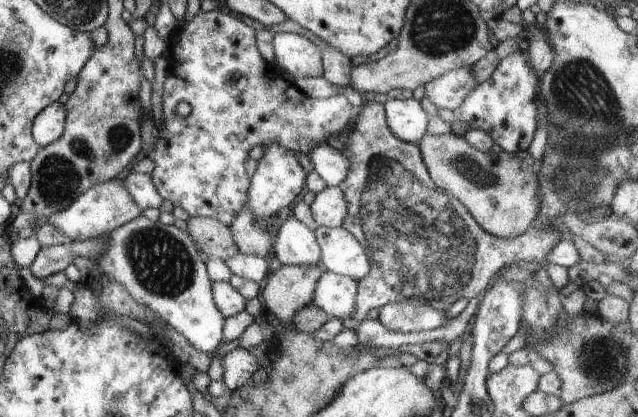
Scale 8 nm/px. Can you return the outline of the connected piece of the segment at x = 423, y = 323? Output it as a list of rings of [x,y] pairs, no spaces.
[[[392,302],[392,303],[387,303],[385,306],[382,306],[379,309],[379,315],[377,320],[379,320],[379,322],[388,331],[395,331],[396,333],[418,333],[421,331],[430,331],[439,328],[442,324],[445,324],[447,321],[453,320],[453,319],[445,320],[445,314],[448,310],[449,308],[434,309],[428,303],[425,304],[423,302],[419,302],[419,303]]]

